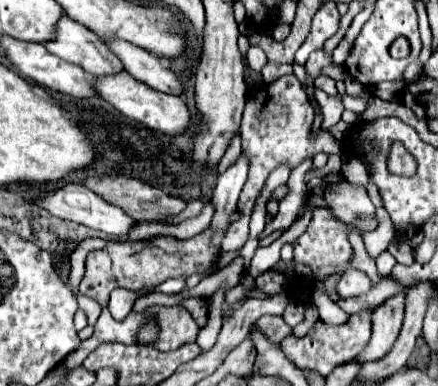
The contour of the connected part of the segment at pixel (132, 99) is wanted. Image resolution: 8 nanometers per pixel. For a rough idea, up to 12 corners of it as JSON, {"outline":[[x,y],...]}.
{"outline":[[127,75],[95,79],[129,119],[175,137],[191,127],[181,97]]}

